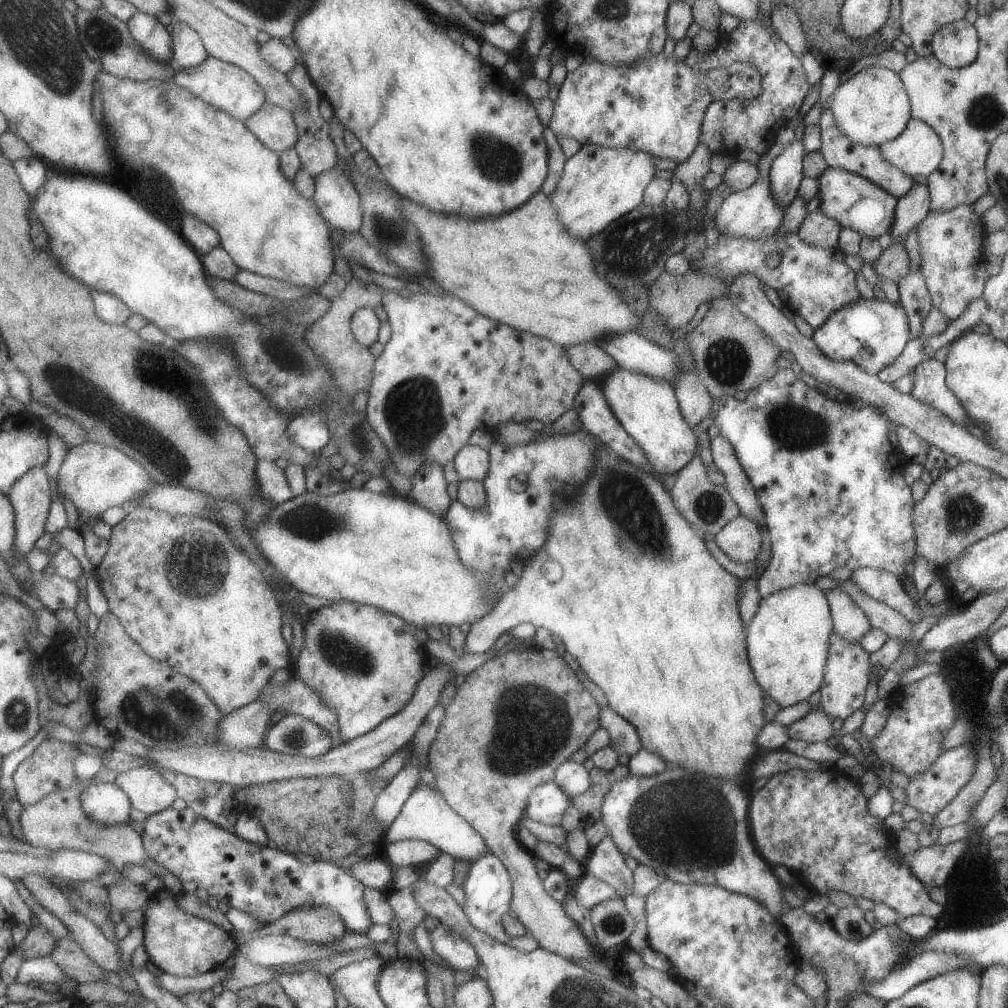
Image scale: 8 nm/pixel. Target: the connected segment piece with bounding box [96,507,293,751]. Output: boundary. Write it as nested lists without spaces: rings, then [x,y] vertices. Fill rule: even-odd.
[[[136,507],[124,522],[115,526],[115,533],[110,540],[110,549],[103,563],[96,569],[100,569],[101,588],[110,604],[110,612],[117,614],[122,619],[124,626],[129,630],[130,636],[137,640],[150,656],[162,662],[170,663],[173,670],[188,675],[196,682],[202,684],[209,691],[210,696],[221,706],[226,716],[221,722],[221,734],[216,747],[224,749],[240,749],[247,751],[254,747],[266,747],[265,738],[270,722],[274,718],[276,710],[264,699],[260,699],[265,688],[272,682],[272,676],[278,670],[292,666],[292,648],[288,646],[282,630],[284,630],[284,610],[282,602],[278,599],[274,585],[268,582],[269,578],[261,566],[258,566],[250,554],[246,554],[236,538],[218,522],[200,518],[198,515],[178,515],[166,511],[156,510],[150,507]]]

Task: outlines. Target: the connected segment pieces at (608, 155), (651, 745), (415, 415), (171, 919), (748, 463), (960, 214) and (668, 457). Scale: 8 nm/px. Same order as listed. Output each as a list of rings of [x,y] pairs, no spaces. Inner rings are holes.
[[[586,143],[581,145],[580,150],[565,162],[565,167],[557,182],[557,187],[549,196],[557,209],[557,217],[561,219],[562,226],[572,237],[586,242],[590,236],[600,234],[612,221],[632,212],[640,207],[643,202],[643,194],[657,171],[654,158],[644,151],[637,151],[622,147],[597,147]]]
[[[606,447],[600,448],[597,452],[597,463],[594,472],[589,475],[589,479],[583,485],[579,491],[579,496],[574,499],[565,501],[564,503],[557,503],[557,514],[551,519],[553,526],[551,527],[549,540],[545,543],[545,548],[541,549],[527,564],[524,565],[523,573],[517,584],[508,592],[502,594],[495,606],[495,611],[493,613],[487,614],[484,618],[476,621],[473,627],[470,628],[469,633],[466,635],[466,653],[480,653],[480,652],[490,652],[496,644],[498,644],[498,638],[502,636],[505,632],[510,630],[510,628],[522,624],[523,622],[530,622],[534,624],[535,627],[543,626],[547,628],[551,634],[557,634],[562,639],[565,644],[565,648],[576,660],[579,662],[579,666],[582,670],[592,679],[594,684],[597,684],[604,692],[609,705],[612,710],[615,710],[620,716],[623,716],[636,730],[638,731],[639,737],[641,738],[641,743],[643,747],[650,751],[651,753],[657,754],[660,758],[663,758],[666,763],[674,764],[674,766],[682,766],[684,770],[700,773],[706,777],[716,776],[719,779],[725,779],[726,781],[740,782],[743,781],[744,776],[747,776],[751,772],[751,765],[755,760],[754,756],[758,754],[757,738],[767,723],[764,719],[764,690],[758,684],[756,677],[754,676],[746,648],[746,631],[745,624],[742,617],[739,614],[738,608],[738,595],[740,590],[740,579],[733,574],[730,574],[725,568],[722,568],[721,564],[712,553],[708,550],[705,540],[695,532],[692,525],[682,516],[682,513],[677,509],[674,504],[671,494],[664,489],[662,482],[660,482],[656,476],[648,474],[643,470],[640,470],[637,466],[630,464],[627,460],[614,458],[609,455],[608,449]]]
[[[414,288],[414,296],[406,298],[397,290],[385,290],[384,310],[388,314],[388,320],[392,324],[393,335],[390,342],[386,345],[384,354],[379,357],[375,373],[375,383],[370,390],[369,409],[367,416],[372,423],[373,429],[378,436],[386,443],[390,450],[391,462],[396,465],[398,473],[406,475],[410,480],[414,480],[429,463],[438,463],[445,466],[457,460],[460,451],[472,440],[474,432],[478,428],[485,428],[488,432],[496,430],[500,422],[506,422],[513,418],[514,421],[540,420],[545,426],[551,425],[558,420],[564,412],[574,406],[576,393],[580,390],[585,378],[574,368],[570,362],[564,346],[550,340],[542,338],[531,332],[515,329],[512,325],[498,322],[498,319],[490,318],[481,311],[470,306],[465,300],[448,293],[446,296],[438,296],[421,289]]]
[[[164,890],[152,897],[145,912],[145,945],[151,958],[166,973],[179,977],[197,977],[224,966],[240,950],[234,934],[210,919],[191,915],[181,909],[179,895]]]
[[[779,369],[770,380],[750,389],[744,401],[739,401],[735,397],[713,398],[710,415],[713,412],[716,412],[713,424],[718,426],[720,435],[730,441],[744,472],[753,484],[764,513],[765,524],[770,532],[771,558],[766,570],[758,578],[759,591],[762,597],[791,586],[810,583],[814,585],[818,578],[829,575],[836,568],[848,567],[851,571],[855,571],[860,567],[872,567],[889,572],[897,577],[907,575],[906,564],[912,562],[917,552],[913,529],[913,508],[916,502],[905,476],[898,473],[897,452],[894,451],[894,446],[888,439],[889,431],[892,431],[894,426],[883,412],[863,401],[835,402],[832,398],[825,396],[818,388],[808,387],[808,384],[802,381],[802,377],[796,376],[792,369]]]
[[[962,205],[945,211],[931,208],[927,218],[917,226],[919,251],[921,252],[920,271],[930,291],[933,306],[943,312],[949,321],[955,321],[973,300],[982,298],[985,284],[991,277],[984,267],[986,257],[982,243],[985,240],[985,232],[982,216],[973,209],[973,205]]]
[[[614,367],[598,382],[606,402],[622,423],[626,432],[645,450],[657,473],[677,473],[693,460],[699,442],[692,427],[682,416],[677,396],[670,381],[647,374]]]

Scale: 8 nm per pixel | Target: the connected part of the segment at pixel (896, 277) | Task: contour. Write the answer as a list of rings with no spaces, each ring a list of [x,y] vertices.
[[[902,242],[892,244],[882,251],[878,260],[873,262],[873,269],[882,278],[891,280],[897,285],[910,272],[910,256]]]

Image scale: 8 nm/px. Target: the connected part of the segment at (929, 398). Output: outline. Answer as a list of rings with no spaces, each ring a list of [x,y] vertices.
[[[925,358],[915,367],[910,394],[920,402],[942,411],[956,424],[966,427],[971,420],[960,399],[946,384],[946,365],[935,358]]]

